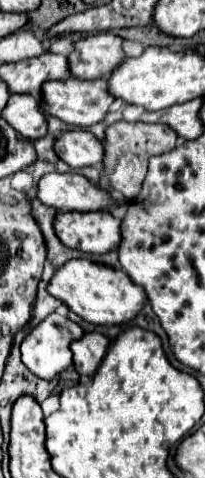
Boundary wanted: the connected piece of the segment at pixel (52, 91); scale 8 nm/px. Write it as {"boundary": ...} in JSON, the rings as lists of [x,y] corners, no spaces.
{"boundary":[[[69,77],[65,81],[47,81],[41,87],[41,95],[43,95],[43,103],[45,103],[41,107],[47,115],[53,115],[53,117],[57,117],[69,125],[77,125],[77,127],[89,127],[89,125],[99,123],[107,115],[111,103],[113,103],[113,97],[107,91],[107,81],[103,81],[103,79],[83,81],[83,79]]]}

